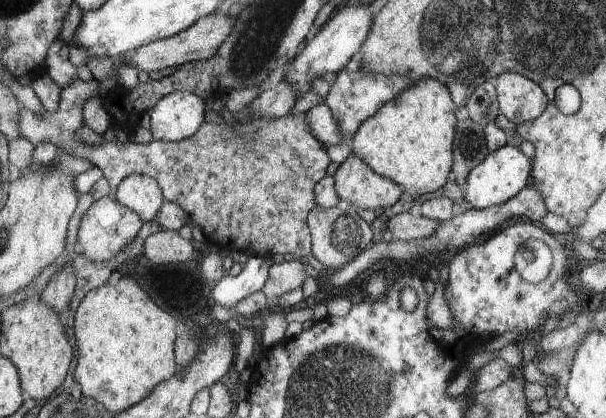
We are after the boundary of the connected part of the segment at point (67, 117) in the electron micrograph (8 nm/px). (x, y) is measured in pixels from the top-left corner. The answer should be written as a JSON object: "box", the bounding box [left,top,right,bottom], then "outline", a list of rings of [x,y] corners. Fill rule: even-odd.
{"box":[20,78,330,259],"outline":[[[78,78],[76,81],[72,81],[70,87],[62,89],[58,111],[56,111],[56,113],[48,113],[44,110],[40,115],[36,115],[36,113],[32,113],[28,108],[20,106],[20,131],[23,132],[24,138],[30,141],[34,146],[36,143],[48,141],[54,143],[61,152],[91,161],[98,169],[100,169],[102,177],[106,178],[108,183],[110,183],[110,196],[114,197],[114,193],[119,189],[120,183],[122,183],[128,175],[140,174],[156,179],[163,190],[166,201],[174,202],[176,205],[182,207],[187,213],[188,219],[194,221],[196,225],[201,227],[202,233],[205,234],[206,245],[215,245],[220,249],[228,249],[231,251],[238,249],[244,251],[248,256],[258,257],[285,255],[287,258],[300,259],[310,255],[311,228],[307,223],[307,217],[308,213],[317,206],[314,189],[315,186],[318,185],[320,179],[324,178],[324,175],[326,175],[326,169],[328,169],[328,165],[330,165],[330,157],[328,157],[328,153],[326,153],[327,145],[322,143],[322,147],[320,147],[320,140],[316,139],[311,127],[308,127],[306,112],[299,113],[299,115],[288,113],[284,115],[284,117],[280,117],[280,119],[266,119],[266,117],[252,117],[252,115],[248,115],[248,109],[244,107],[238,114],[234,114],[238,123],[236,123],[236,125],[226,125],[221,114],[208,111],[208,123],[204,123],[204,127],[200,127],[200,129],[192,135],[192,139],[183,139],[182,142],[178,143],[166,143],[165,141],[153,140],[148,144],[136,143],[134,141],[122,143],[119,141],[106,141],[106,139],[104,139],[102,145],[96,147],[96,145],[86,145],[86,143],[82,143],[82,141],[78,139],[76,131],[85,125],[83,109],[86,108],[86,103],[88,103],[92,97],[100,95],[100,83],[98,80],[93,78],[92,80],[85,82]]]}

